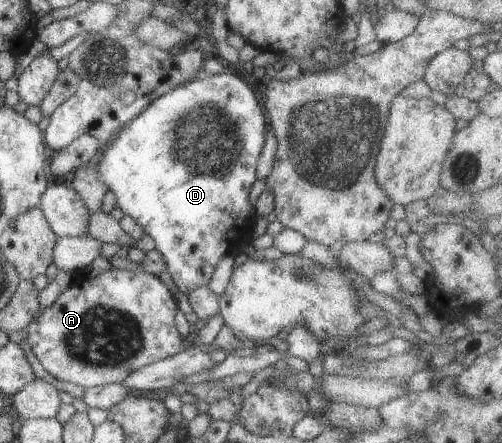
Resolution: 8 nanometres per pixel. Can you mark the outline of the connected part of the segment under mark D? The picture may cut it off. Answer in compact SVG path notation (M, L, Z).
M230 72L206 76L202 79L195 79L191 82L176 86L169 92L156 98L147 108L144 108L133 120L127 121L121 130L114 136L114 139L103 146L97 160L97 178L107 186L107 190L113 192L117 198L117 206L124 214L131 216L139 226L156 242L161 254L165 256L167 271L171 274L173 282L181 292L193 292L194 288L208 286L217 264L235 243L242 245L248 234L253 230L253 217L256 211L249 202L249 190L256 180L256 166L261 150L265 144L265 116L257 101L255 92L247 86L239 76Z

